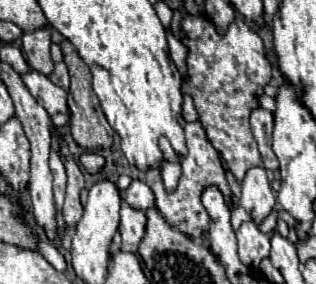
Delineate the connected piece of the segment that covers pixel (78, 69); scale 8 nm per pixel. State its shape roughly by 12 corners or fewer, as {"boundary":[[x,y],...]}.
{"boundary":[[65,39],[70,133],[87,151],[109,149],[91,71]]}

